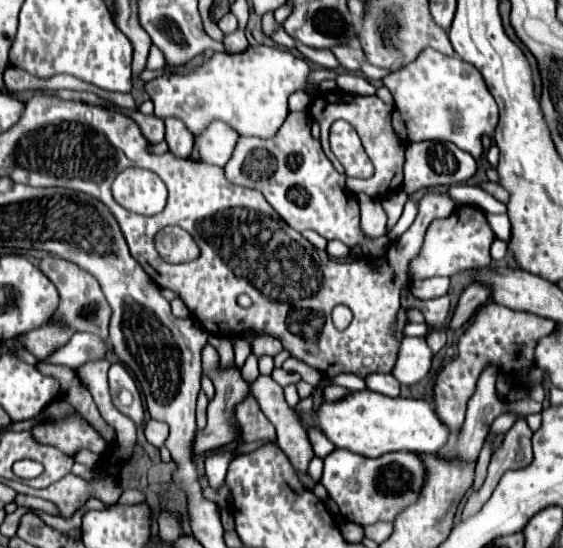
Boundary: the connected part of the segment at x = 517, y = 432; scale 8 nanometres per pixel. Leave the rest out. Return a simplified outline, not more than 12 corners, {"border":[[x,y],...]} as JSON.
{"border":[[519,418],[491,458],[489,474],[469,496],[463,518],[479,512],[505,470],[531,464],[527,422]]}

